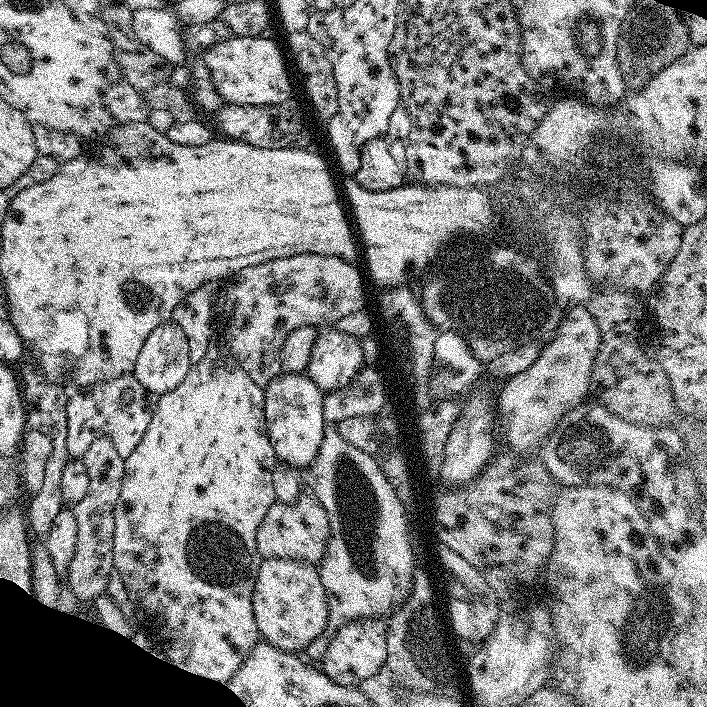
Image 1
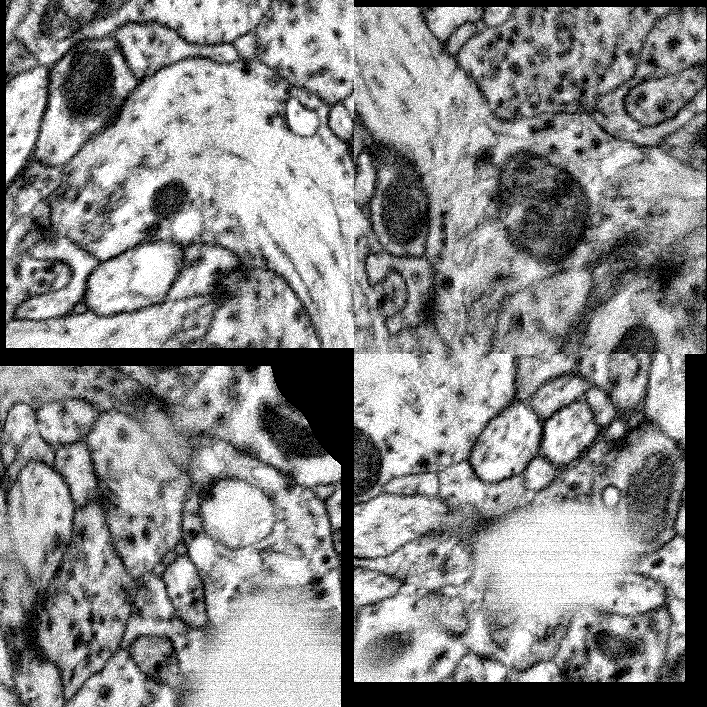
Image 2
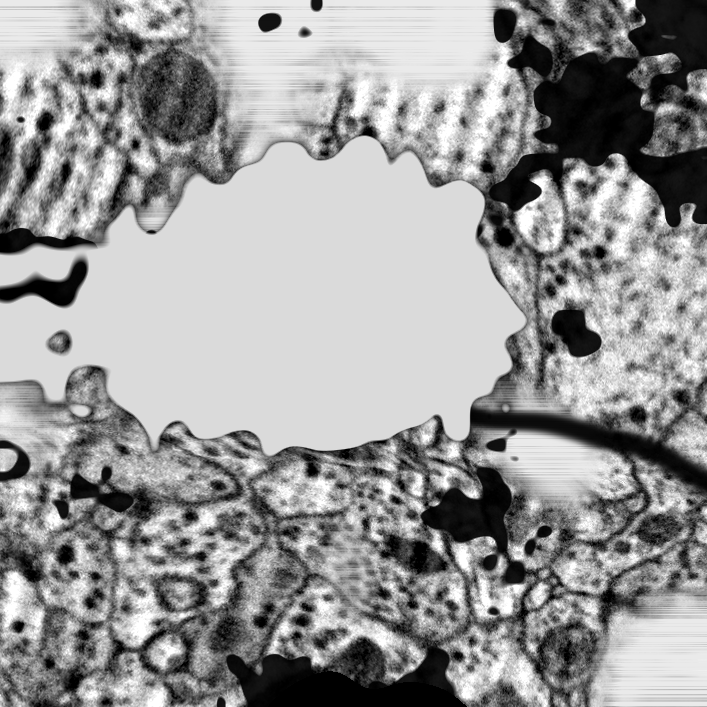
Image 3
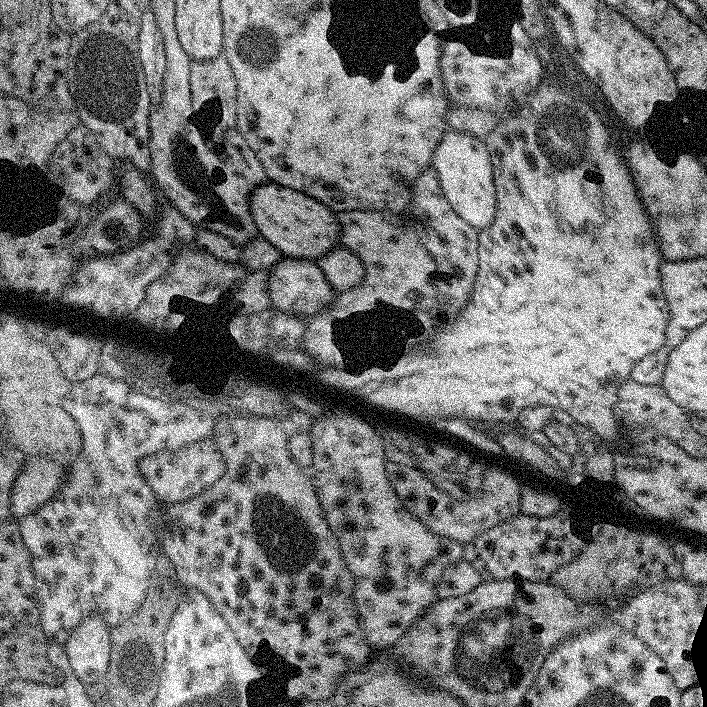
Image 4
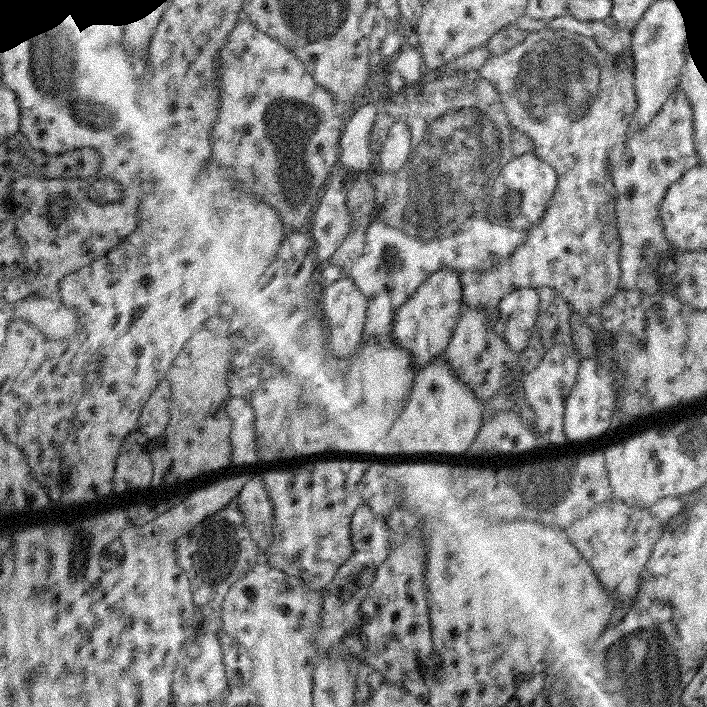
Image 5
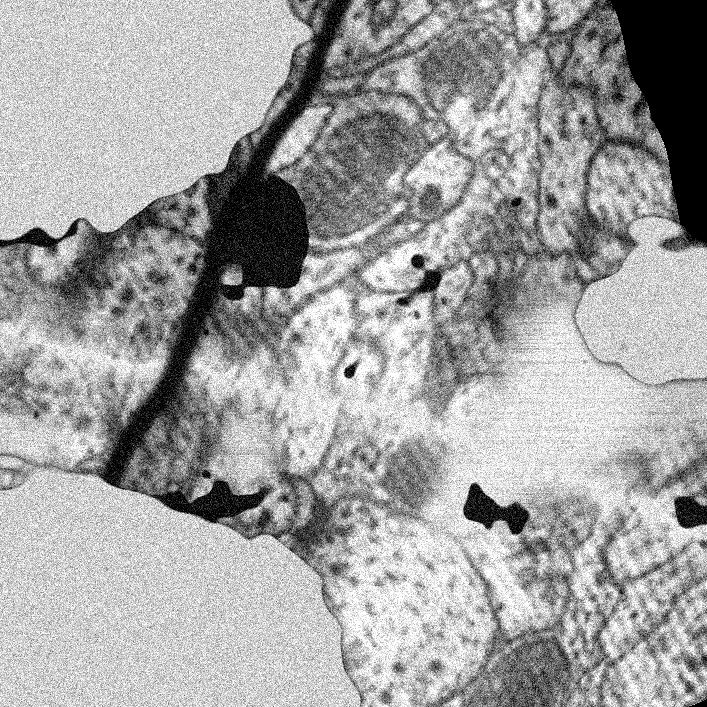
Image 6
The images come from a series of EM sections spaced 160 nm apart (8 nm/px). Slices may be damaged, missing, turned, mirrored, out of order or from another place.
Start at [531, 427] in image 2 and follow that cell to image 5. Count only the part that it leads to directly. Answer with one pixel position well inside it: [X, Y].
[443, 416]

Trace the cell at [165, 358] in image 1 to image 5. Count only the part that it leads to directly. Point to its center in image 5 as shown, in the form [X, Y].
[589, 413]

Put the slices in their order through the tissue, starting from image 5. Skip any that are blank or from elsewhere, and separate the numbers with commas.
5, 6, 3, 4, 1, 2

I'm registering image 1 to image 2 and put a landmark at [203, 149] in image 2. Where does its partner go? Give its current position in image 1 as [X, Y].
[110, 249]

